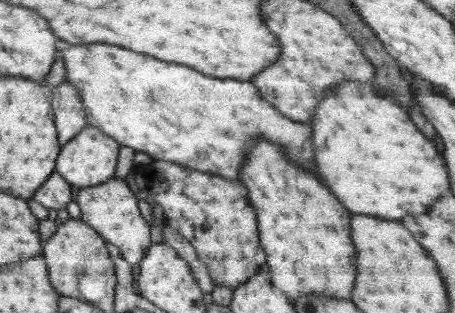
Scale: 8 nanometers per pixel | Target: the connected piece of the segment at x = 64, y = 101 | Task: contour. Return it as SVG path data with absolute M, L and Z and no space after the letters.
M67 80L53 89L53 109L56 110L57 132L60 142L65 145L70 142L78 132L84 130L86 124L83 102L77 91Z

